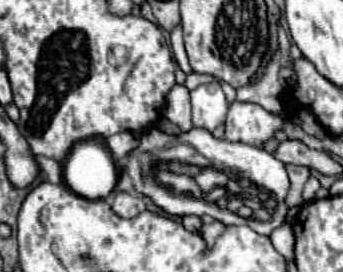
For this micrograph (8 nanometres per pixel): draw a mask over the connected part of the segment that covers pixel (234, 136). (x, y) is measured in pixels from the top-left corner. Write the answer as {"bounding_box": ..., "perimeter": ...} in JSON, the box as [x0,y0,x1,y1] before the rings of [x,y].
{"bounding_box":[225,102,283,148],"perimeter":[[[233,102],[225,120],[225,140],[261,148],[269,138],[273,138],[275,130],[281,130],[281,124],[283,118],[269,114],[257,104]]]}

